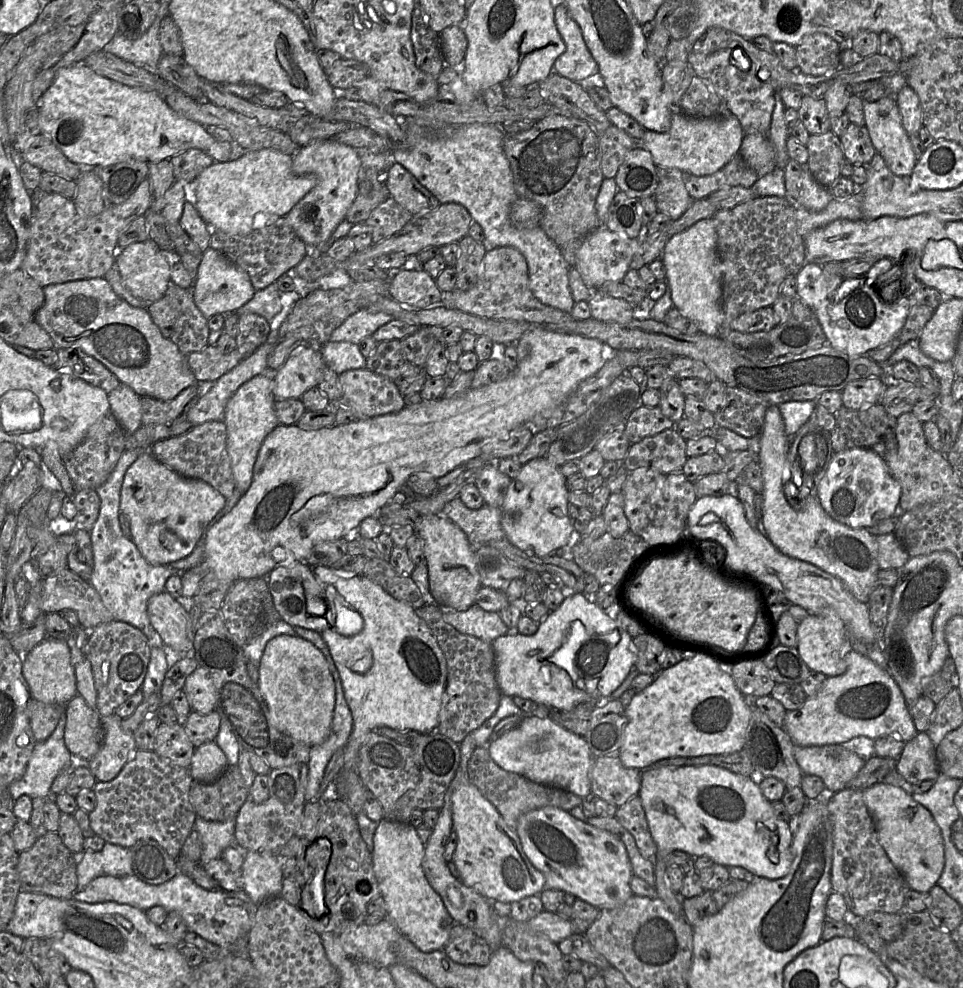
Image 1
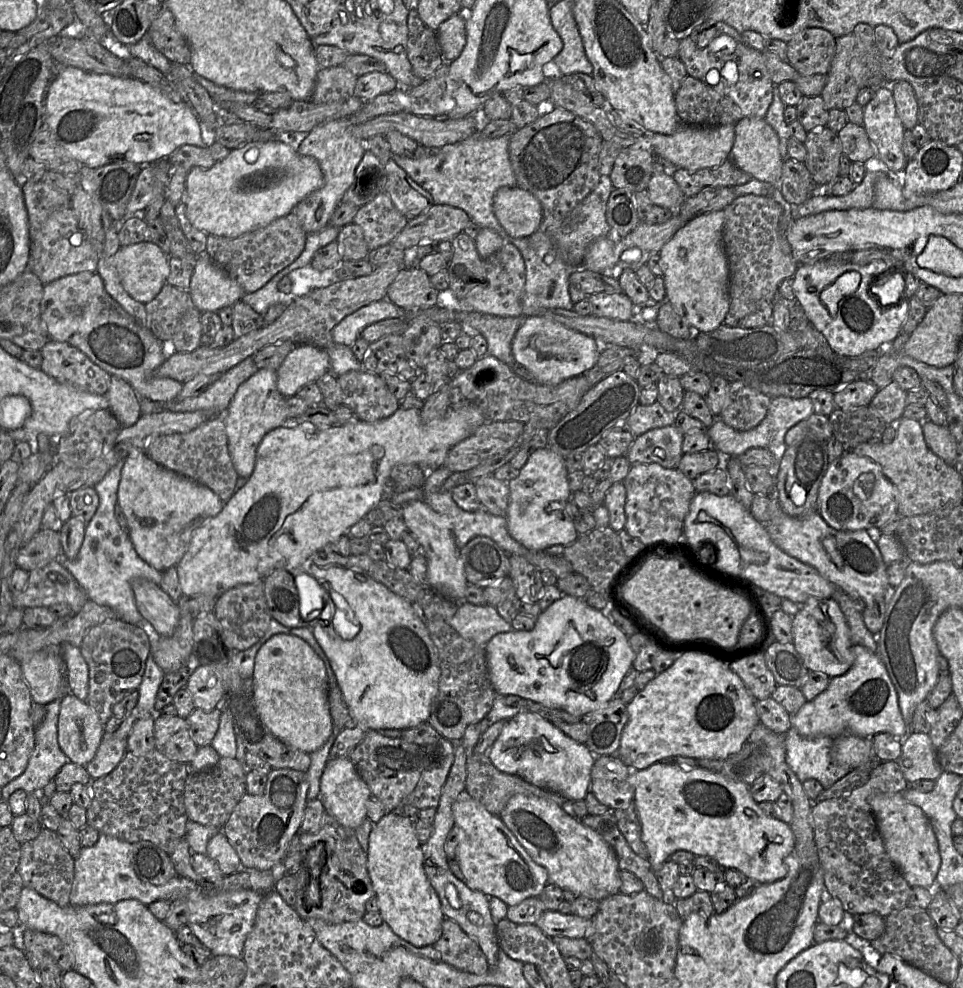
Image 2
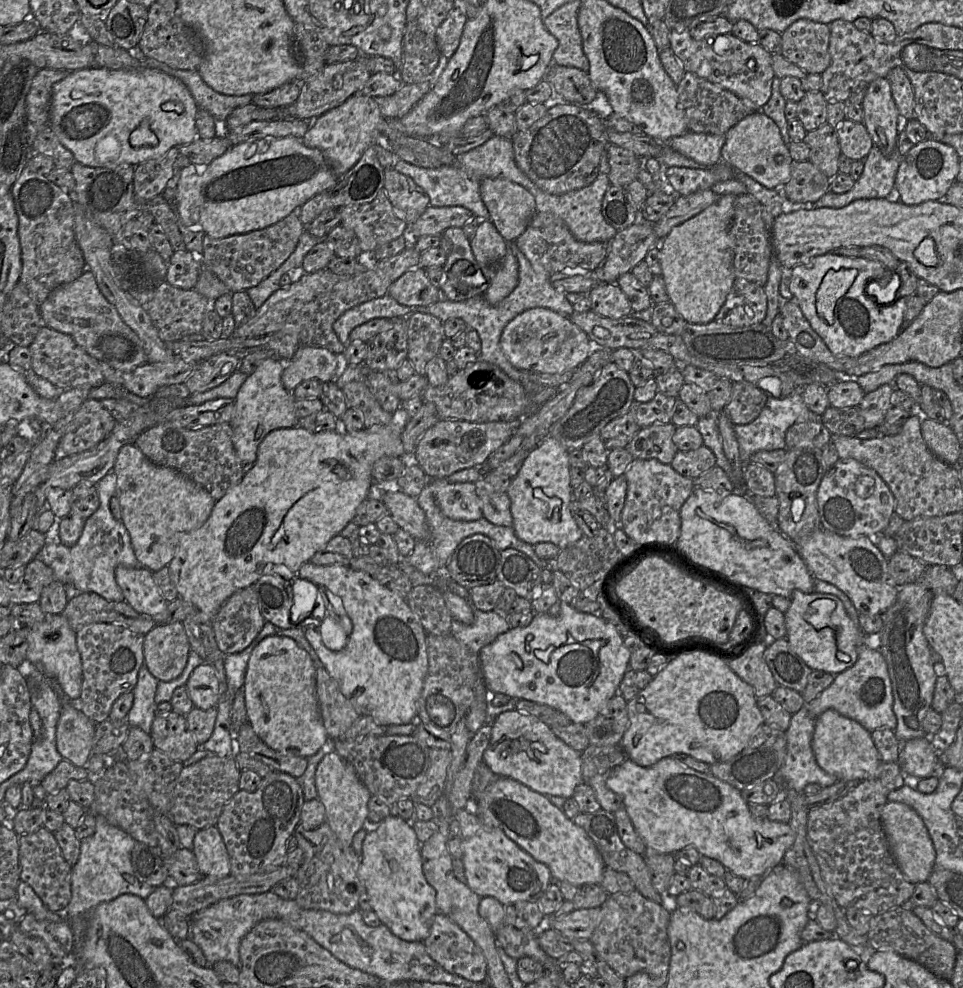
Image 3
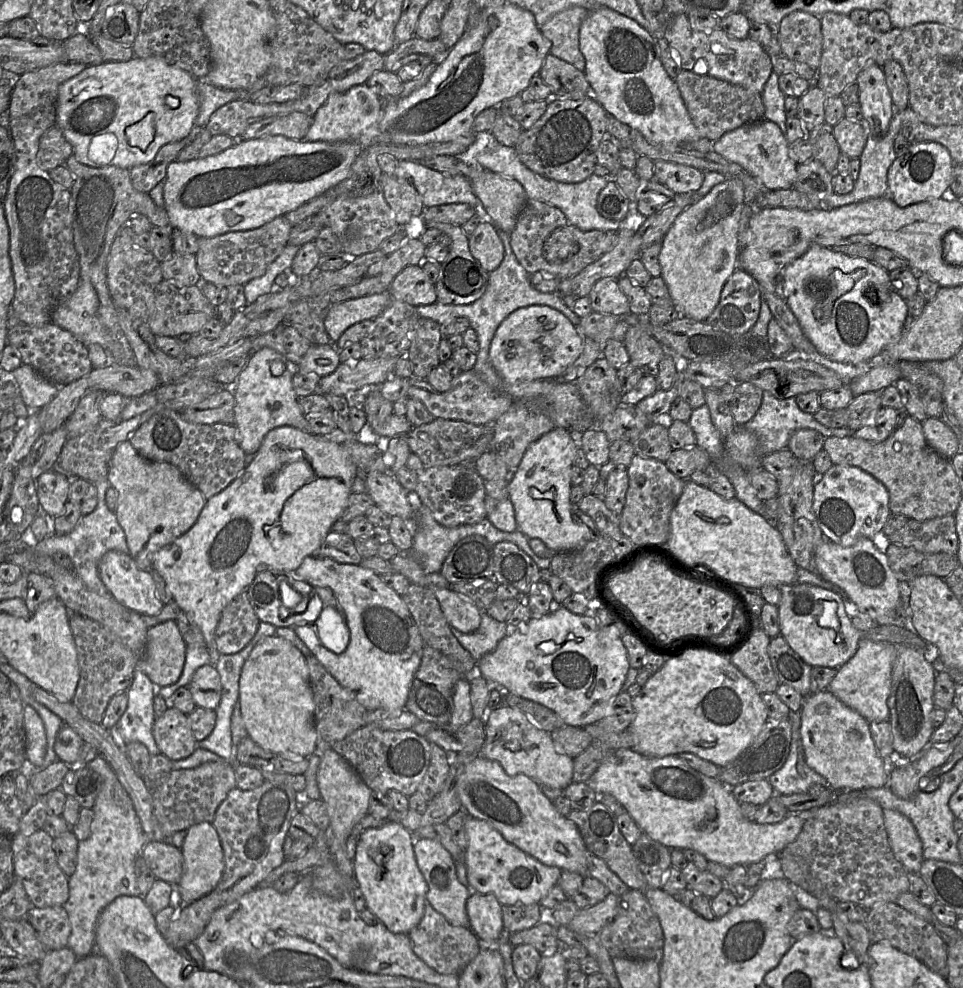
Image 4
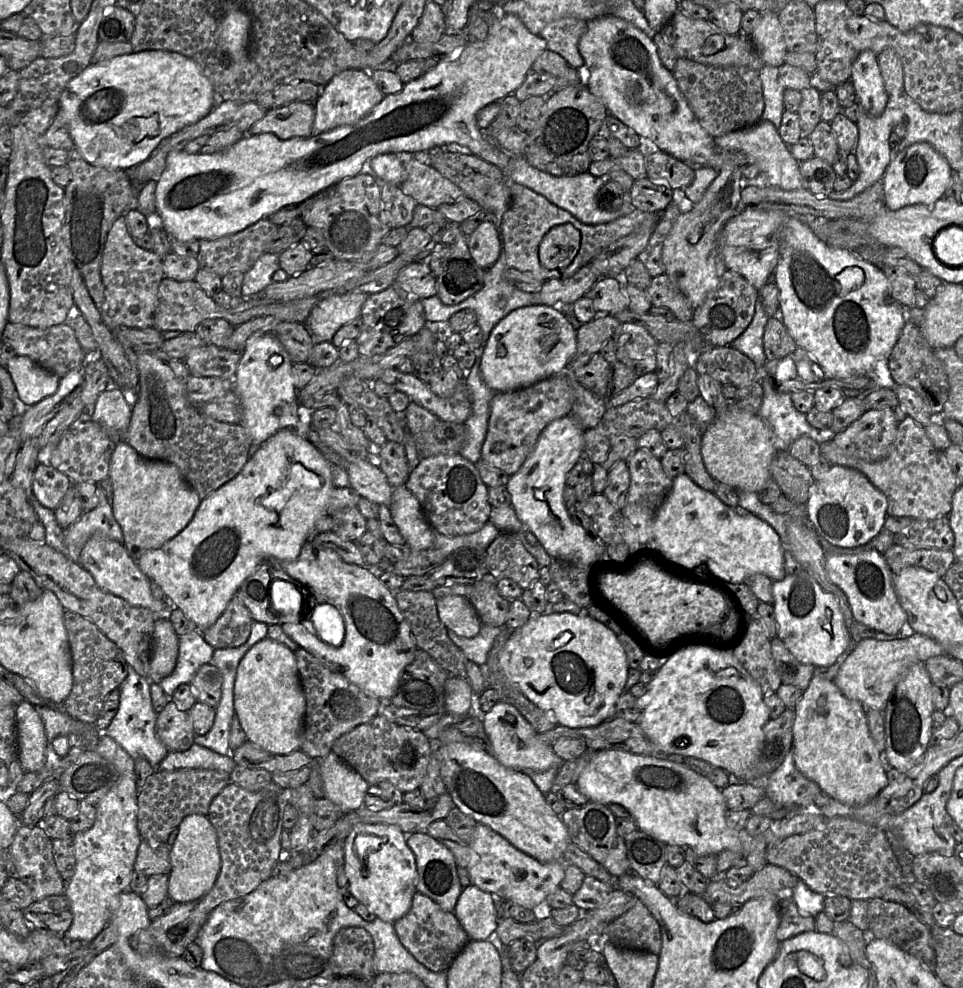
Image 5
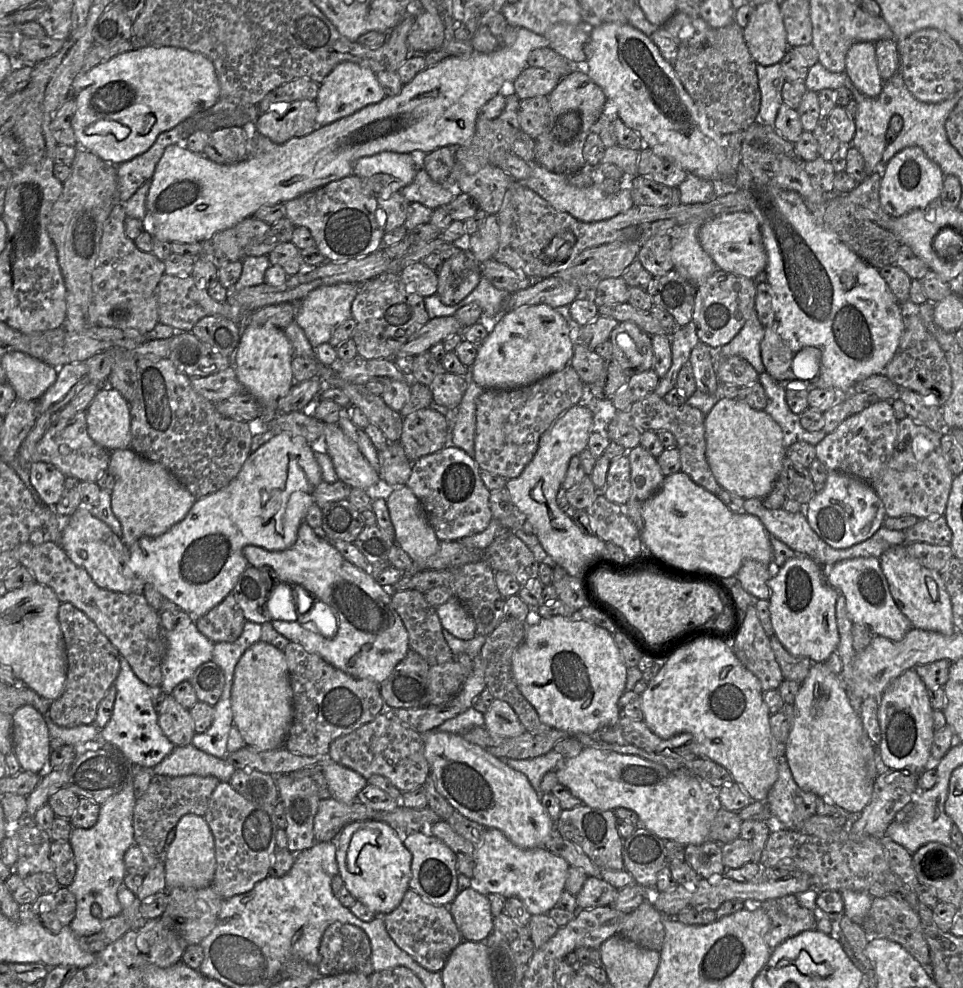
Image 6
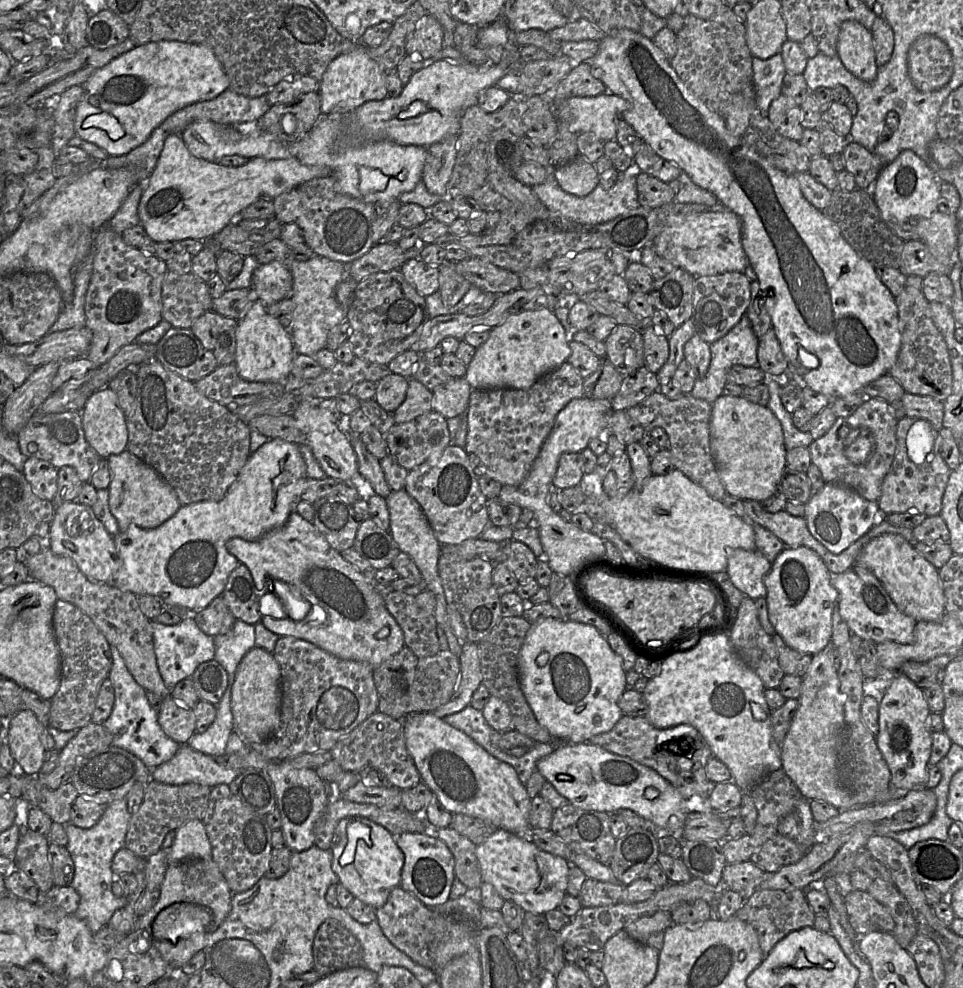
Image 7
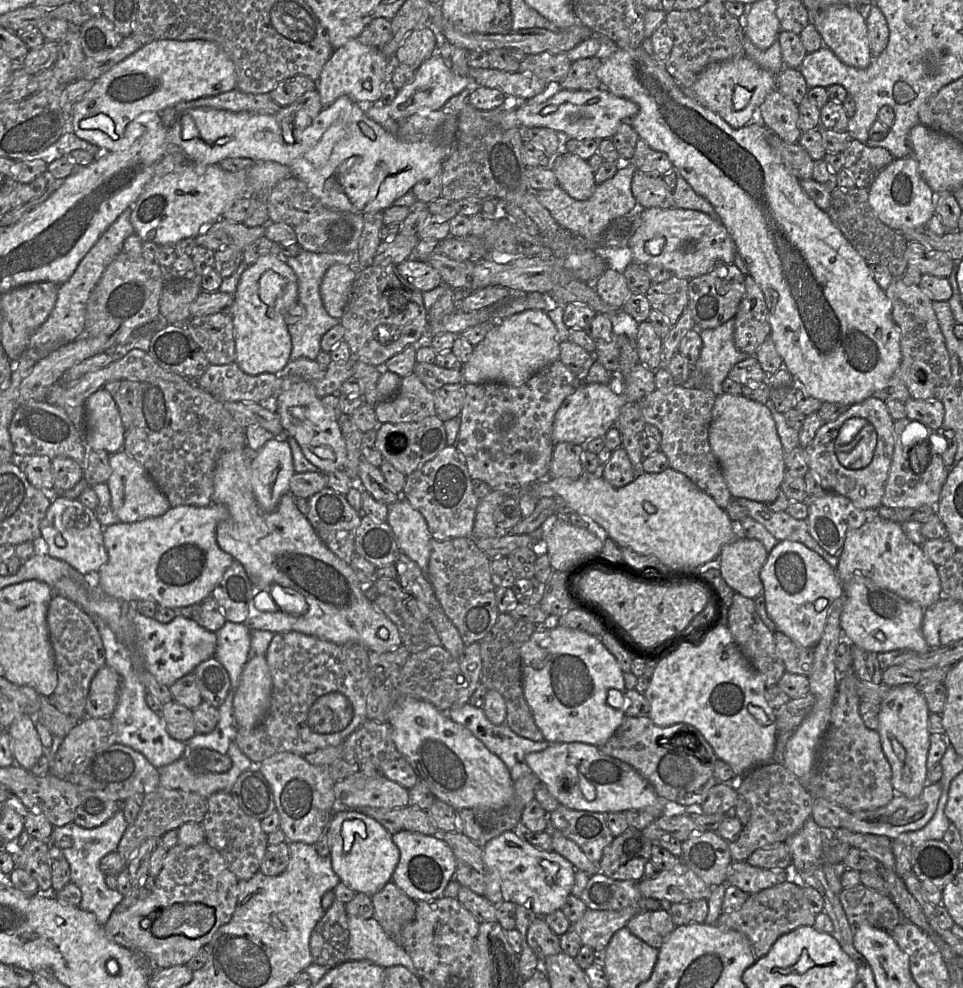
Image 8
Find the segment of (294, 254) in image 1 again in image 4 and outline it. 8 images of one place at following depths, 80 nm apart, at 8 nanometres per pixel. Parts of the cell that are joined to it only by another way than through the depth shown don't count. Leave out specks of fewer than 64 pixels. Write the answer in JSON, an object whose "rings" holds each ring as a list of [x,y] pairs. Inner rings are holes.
{"rings":[[[279,216],[252,230],[200,238],[196,259],[201,279],[229,287],[237,284],[245,285],[250,280],[263,276],[269,265],[288,245],[292,227],[293,225],[284,216]]]}

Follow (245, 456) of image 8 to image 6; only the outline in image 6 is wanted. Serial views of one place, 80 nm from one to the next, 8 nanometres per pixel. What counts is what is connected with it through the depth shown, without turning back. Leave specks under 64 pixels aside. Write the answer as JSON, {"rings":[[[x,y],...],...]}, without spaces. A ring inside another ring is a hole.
{"rings":[[[307,522],[301,523],[296,542],[286,550],[269,551],[247,545],[242,553],[250,566],[270,570],[276,578],[301,586],[316,600],[321,601],[316,602],[307,614],[294,620],[271,621],[274,629],[290,641],[301,644],[306,651],[319,655],[351,676],[367,678],[378,684],[387,679],[406,656],[410,649],[409,635],[392,605],[393,593],[387,592],[373,575],[347,561],[325,536],[319,535]],[[328,607],[336,619],[336,633],[329,638],[316,630],[316,623],[320,630],[328,629],[327,620],[330,617],[321,616],[320,613]]]}

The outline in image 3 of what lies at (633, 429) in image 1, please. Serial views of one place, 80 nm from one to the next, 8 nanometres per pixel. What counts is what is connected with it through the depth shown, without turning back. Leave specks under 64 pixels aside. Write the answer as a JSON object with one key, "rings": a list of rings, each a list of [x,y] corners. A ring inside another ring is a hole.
{"rings":[[[657,392],[649,402],[635,402],[630,412],[640,428],[645,428],[655,423],[671,423],[678,400],[678,397],[667,396]]]}

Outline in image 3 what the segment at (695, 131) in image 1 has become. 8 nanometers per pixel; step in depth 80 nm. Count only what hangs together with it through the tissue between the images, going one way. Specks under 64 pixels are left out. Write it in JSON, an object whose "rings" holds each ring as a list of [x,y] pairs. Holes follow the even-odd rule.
{"rings":[[[690,130],[667,141],[671,149],[704,166],[715,166],[721,161],[724,143],[725,135],[696,133]]]}

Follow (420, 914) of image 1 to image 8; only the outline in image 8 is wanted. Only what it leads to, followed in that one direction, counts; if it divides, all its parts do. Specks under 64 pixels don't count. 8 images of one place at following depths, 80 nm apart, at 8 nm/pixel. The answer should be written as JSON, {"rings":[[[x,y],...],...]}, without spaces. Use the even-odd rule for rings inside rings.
{"rings":[[[338,808],[326,830],[333,871],[355,893],[373,896],[391,881],[400,852],[381,824],[360,810]]]}

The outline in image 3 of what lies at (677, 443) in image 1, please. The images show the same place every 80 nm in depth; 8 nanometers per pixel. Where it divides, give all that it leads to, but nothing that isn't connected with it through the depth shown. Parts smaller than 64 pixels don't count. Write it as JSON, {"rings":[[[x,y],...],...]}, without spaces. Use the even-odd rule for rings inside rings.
{"rings":[[[655,423],[641,428],[626,449],[634,459],[656,459],[670,465],[678,452],[673,442],[676,428],[672,423]]]}

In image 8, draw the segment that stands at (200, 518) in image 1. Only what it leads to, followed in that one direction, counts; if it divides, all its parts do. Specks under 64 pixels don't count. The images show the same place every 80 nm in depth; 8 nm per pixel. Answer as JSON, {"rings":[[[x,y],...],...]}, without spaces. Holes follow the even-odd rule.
{"rings":[[[121,450],[109,457],[111,469],[107,486],[111,495],[111,507],[120,522],[133,523],[165,514],[170,504],[165,495],[155,485],[145,468],[133,457]]]}

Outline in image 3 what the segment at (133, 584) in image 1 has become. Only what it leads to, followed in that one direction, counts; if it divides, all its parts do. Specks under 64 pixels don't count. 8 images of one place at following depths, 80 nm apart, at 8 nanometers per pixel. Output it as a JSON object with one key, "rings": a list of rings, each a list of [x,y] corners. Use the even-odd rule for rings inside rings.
{"rings":[[[110,471],[95,484],[99,507],[85,520],[82,534],[77,543],[67,547],[59,540],[48,540],[36,559],[52,568],[56,579],[64,584],[71,593],[96,593],[109,601],[124,601],[123,593],[115,579],[115,569],[120,566],[142,568],[135,556],[127,529],[117,520],[110,510],[110,499],[116,494],[117,475]]]}

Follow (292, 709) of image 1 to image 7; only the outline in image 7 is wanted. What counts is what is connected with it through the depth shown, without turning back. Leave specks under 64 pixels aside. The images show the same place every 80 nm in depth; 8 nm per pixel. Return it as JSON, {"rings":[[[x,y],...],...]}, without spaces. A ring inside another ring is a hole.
{"rings":[[[254,646],[242,658],[232,686],[231,710],[234,730],[248,744],[266,741],[279,727],[281,671],[273,653]]]}

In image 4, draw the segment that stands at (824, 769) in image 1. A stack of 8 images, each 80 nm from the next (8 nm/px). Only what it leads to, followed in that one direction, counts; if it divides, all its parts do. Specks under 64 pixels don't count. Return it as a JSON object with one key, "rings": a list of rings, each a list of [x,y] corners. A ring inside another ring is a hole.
{"rings":[[[790,711],[789,719],[792,724],[789,755],[782,768],[768,778],[775,795],[790,796],[794,794],[805,794],[814,785],[820,785],[825,789],[831,788],[828,781],[811,769],[805,762],[800,734],[800,713]]]}

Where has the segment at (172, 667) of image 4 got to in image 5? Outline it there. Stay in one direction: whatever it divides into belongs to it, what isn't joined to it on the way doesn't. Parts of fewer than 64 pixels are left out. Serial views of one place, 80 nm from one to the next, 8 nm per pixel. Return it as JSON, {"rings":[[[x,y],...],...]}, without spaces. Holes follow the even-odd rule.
{"rings":[[[157,616],[152,638],[152,652],[148,676],[150,682],[159,683],[173,672],[178,652],[179,636],[173,624],[166,616]]]}

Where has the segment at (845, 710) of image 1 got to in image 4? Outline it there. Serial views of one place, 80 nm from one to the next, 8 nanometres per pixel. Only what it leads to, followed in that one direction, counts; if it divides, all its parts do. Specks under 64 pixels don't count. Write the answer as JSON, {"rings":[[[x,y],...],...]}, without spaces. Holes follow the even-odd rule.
{"rings":[[[861,638],[856,653],[848,662],[838,668],[827,690],[868,722],[888,721],[887,700],[891,693],[892,668],[896,656],[896,645]]]}

